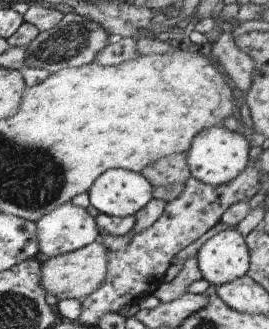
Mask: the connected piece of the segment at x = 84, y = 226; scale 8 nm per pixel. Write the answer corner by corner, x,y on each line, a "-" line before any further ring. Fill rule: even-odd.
71,201
41,216
35,225
39,250
48,257
84,248
100,236
96,219

